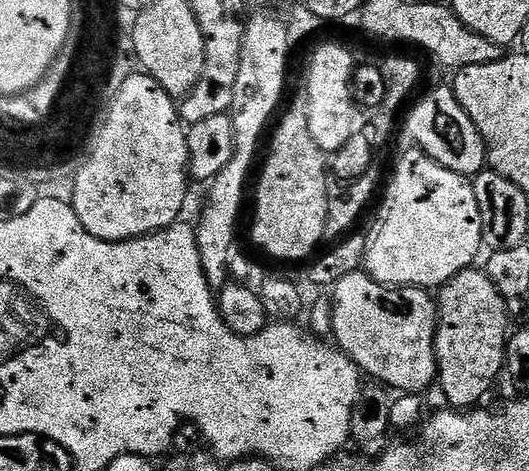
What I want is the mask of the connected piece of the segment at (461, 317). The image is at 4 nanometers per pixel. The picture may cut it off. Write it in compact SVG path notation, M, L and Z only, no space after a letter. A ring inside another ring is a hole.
M467 269L442 284L436 295L438 308L438 332L434 338L434 352L438 358L437 386L442 386L451 408L474 409L494 387L498 374L503 374L506 366L506 340L511 334L512 316L506 310L504 297L500 295L494 282L486 276L485 270Z

